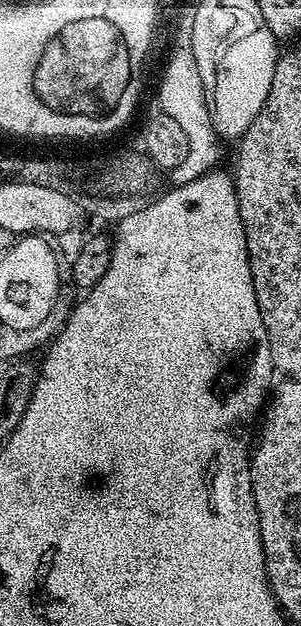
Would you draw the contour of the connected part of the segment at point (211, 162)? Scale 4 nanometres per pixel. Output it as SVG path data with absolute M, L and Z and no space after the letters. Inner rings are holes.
M186 26L182 29L179 37L178 48L175 49L170 69L167 69L166 80L163 81L162 94L163 105L166 106L172 117L178 118L179 124L183 126L186 138L189 139L189 155L169 171L172 186L189 183L216 168L220 164L219 144L221 144L221 138L211 122L209 107L205 103L205 95L201 87L201 75L197 71L197 63L193 59L191 27Z

